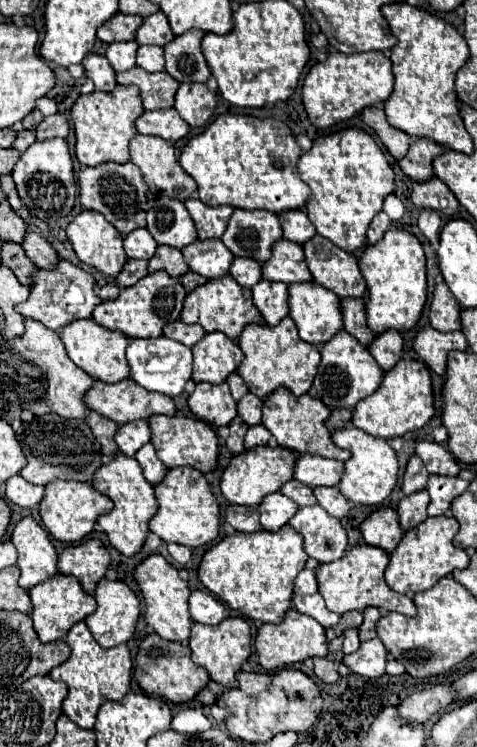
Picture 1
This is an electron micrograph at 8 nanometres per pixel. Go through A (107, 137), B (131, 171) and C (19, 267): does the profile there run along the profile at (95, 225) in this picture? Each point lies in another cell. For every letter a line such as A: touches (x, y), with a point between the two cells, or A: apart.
A: apart
B: touches (106, 219)
C: apart

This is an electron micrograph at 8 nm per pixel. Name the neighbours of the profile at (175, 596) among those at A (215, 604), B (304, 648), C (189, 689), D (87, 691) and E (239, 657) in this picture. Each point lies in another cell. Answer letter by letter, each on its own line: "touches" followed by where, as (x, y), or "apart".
A: touches (188, 607)
B: apart
C: touches (167, 639)
D: apart
E: touches (189, 631)

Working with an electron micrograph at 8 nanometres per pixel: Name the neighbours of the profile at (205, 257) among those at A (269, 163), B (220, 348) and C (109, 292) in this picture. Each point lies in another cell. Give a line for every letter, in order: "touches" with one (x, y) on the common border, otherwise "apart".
A: apart
B: apart
C: apart

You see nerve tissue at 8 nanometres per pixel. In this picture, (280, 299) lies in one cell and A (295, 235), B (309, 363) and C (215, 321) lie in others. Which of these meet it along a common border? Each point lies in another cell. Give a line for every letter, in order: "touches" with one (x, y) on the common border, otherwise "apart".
A: apart
B: touches (277, 323)
C: touches (256, 307)

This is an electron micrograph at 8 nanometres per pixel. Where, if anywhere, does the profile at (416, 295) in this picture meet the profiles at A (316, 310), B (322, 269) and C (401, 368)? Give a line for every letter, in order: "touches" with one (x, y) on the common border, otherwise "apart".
A: apart
B: touches (362, 277)
C: apart

